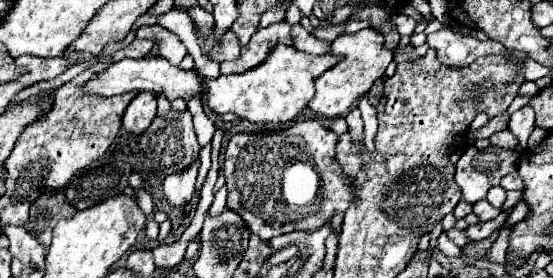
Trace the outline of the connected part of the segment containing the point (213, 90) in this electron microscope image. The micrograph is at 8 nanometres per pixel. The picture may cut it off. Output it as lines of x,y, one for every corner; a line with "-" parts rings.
277,43
267,59
257,67
237,73
237,75
219,75
217,79
205,79
197,71
183,71
181,67
171,65
165,57
143,57
143,59
121,59
111,63
105,71
93,75
87,83
81,85
81,91
87,95
113,97
129,91
151,91
155,95
165,95
169,101
175,99
193,99
201,97
203,103
217,115
235,113
247,121
273,121
283,123
293,119
313,97
313,79
333,67
341,57
331,53
327,55
309,55
297,51
291,45

